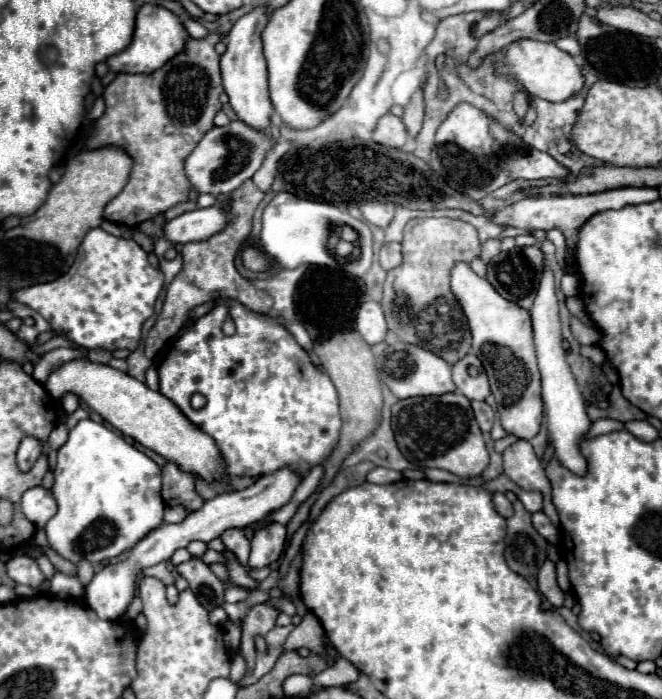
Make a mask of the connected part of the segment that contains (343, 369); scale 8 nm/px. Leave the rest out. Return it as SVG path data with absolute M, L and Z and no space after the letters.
M348 330L348 332L338 332L336 336L332 336L326 342L316 342L314 352L320 358L326 374L330 376L330 380L336 386L336 392L338 392L338 398L340 398L340 412L342 412L342 436L340 436L340 442L338 442L336 450L330 454L328 462L324 464L326 474L324 474L324 480L322 480L320 488L298 508L292 522L288 524L288 536L292 536L302 526L302 522L308 518L310 508L312 508L314 500L318 498L318 492L332 482L332 478L340 470L344 458L358 448L356 444L370 438L374 434L374 430L380 426L380 420L382 420L382 416L380 416L382 414L382 386L380 386L380 380L378 380L378 372L376 372L376 366L374 366L374 354L372 354L370 344L366 344L364 338L360 334L356 334L354 330Z

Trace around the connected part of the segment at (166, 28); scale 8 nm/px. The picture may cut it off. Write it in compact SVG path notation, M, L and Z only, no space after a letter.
M144 4L136 14L136 28L132 42L118 54L112 54L106 64L112 72L128 72L128 74L140 74L140 72L154 72L164 64L164 60L170 60L184 48L184 40L188 40L188 32L184 30L180 18L166 10L164 6L156 4Z

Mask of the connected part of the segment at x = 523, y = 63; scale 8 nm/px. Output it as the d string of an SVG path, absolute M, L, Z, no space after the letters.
M518 40L512 42L504 58L496 64L498 74L514 74L520 88L524 88L530 96L544 98L550 102L564 102L578 94L584 88L582 68L576 64L574 56L560 50L552 42L536 42L536 40Z

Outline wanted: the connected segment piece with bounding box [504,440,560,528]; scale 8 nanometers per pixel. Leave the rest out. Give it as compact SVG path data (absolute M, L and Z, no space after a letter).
M518 440L504 450L504 474L518 484L522 490L538 490L544 494L544 514L560 528L556 506L552 502L552 486L546 478L540 458L534 454L534 448L526 440Z

